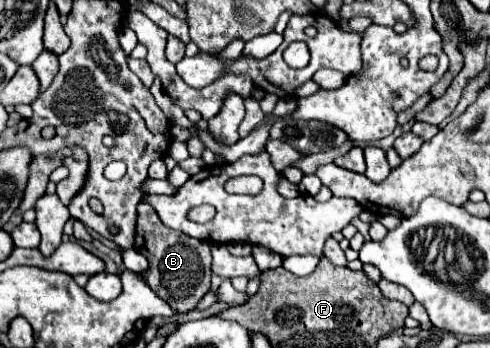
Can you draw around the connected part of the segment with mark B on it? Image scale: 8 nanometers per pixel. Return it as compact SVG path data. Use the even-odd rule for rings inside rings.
M141 203L137 207L137 235L135 235L135 249L145 255L149 259L149 269L147 273L147 283L151 285L151 289L163 297L171 307L175 307L175 311L179 313L187 313L191 311L199 299L209 291L209 283L211 283L211 243L209 241L201 241L201 239L193 239L189 235L183 235L175 229L169 229L161 223L161 219L157 217L155 209L149 207L147 203Z

